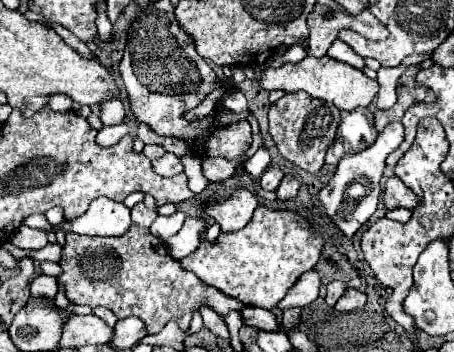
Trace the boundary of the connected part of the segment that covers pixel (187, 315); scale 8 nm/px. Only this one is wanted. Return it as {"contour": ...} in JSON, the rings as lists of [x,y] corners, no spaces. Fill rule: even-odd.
{"contour":[[[141,202],[131,212],[133,226],[123,236],[97,238],[67,234],[61,260],[65,272],[57,280],[59,284],[65,284],[71,304],[87,304],[91,308],[105,306],[119,320],[137,316],[145,322],[149,334],[157,334],[169,320],[177,322],[181,330],[187,330],[193,314],[201,306],[209,306],[223,318],[231,310],[239,312],[243,308],[241,302],[203,284],[193,272],[183,270],[181,264],[169,256],[165,242],[149,232],[151,222],[157,218],[157,210],[147,208]]]}

